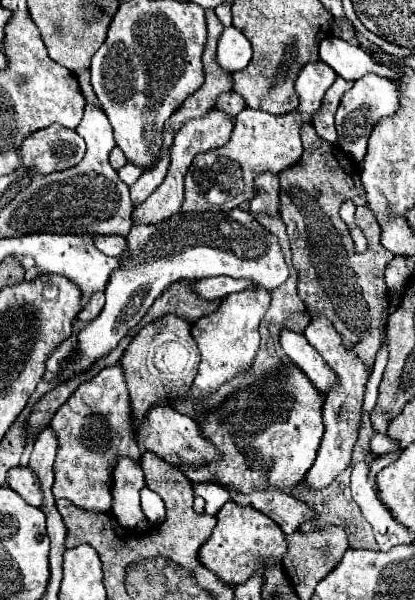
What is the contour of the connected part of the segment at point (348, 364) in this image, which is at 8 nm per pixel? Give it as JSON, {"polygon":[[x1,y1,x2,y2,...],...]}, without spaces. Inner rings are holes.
{"polygon":[[312,316,310,324,304,330,306,340,318,350,318,354,324,358,324,362,334,370,336,374,336,386,328,392,326,402,324,402,324,424,326,424,326,434,318,450,318,458,308,470,304,478,304,488,306,490,322,490,332,484,332,480,350,466,352,460,352,450,358,438,360,430,360,416,362,416,362,398,366,390,366,382,370,378,370,366,364,364,356,354,352,354,348,348,344,348,340,334,332,326,332,322,324,316]]}

